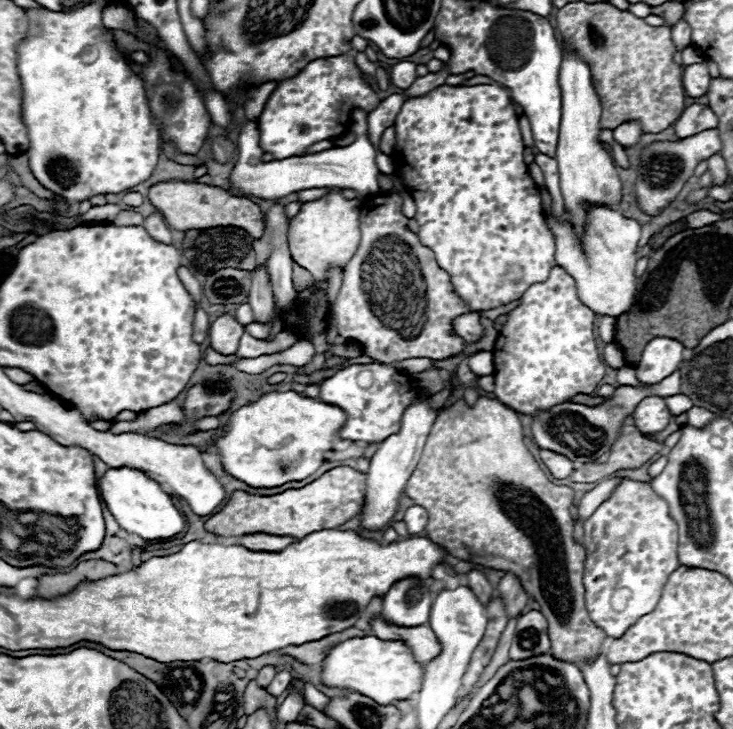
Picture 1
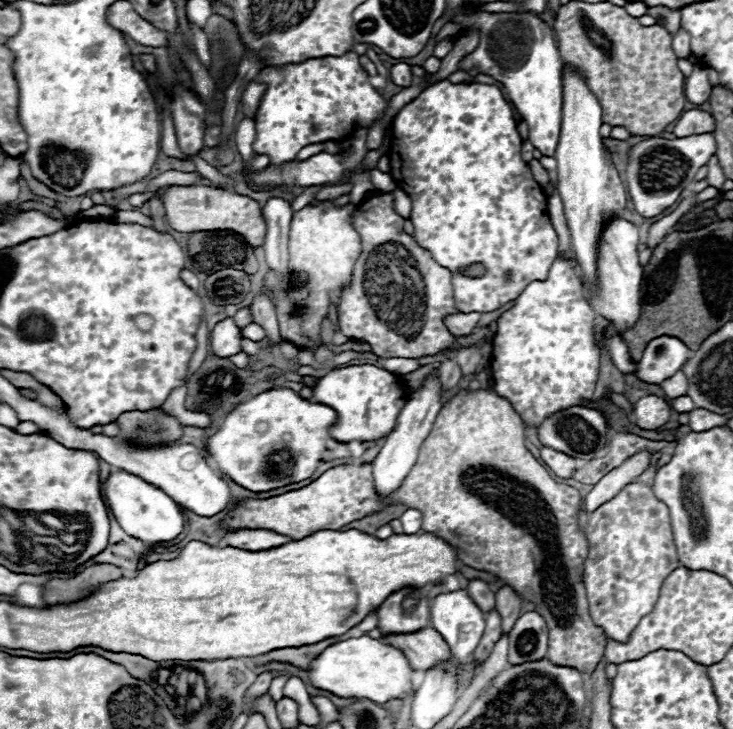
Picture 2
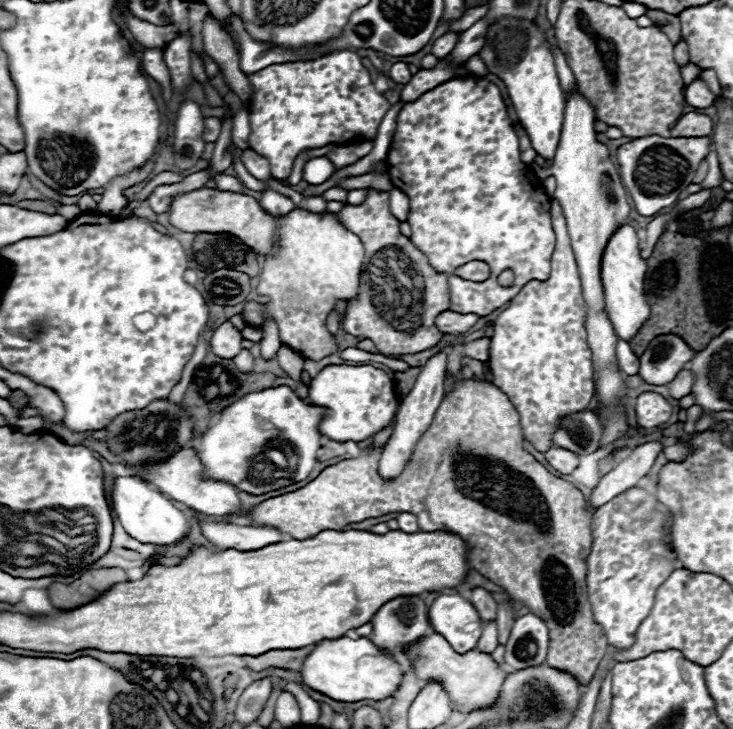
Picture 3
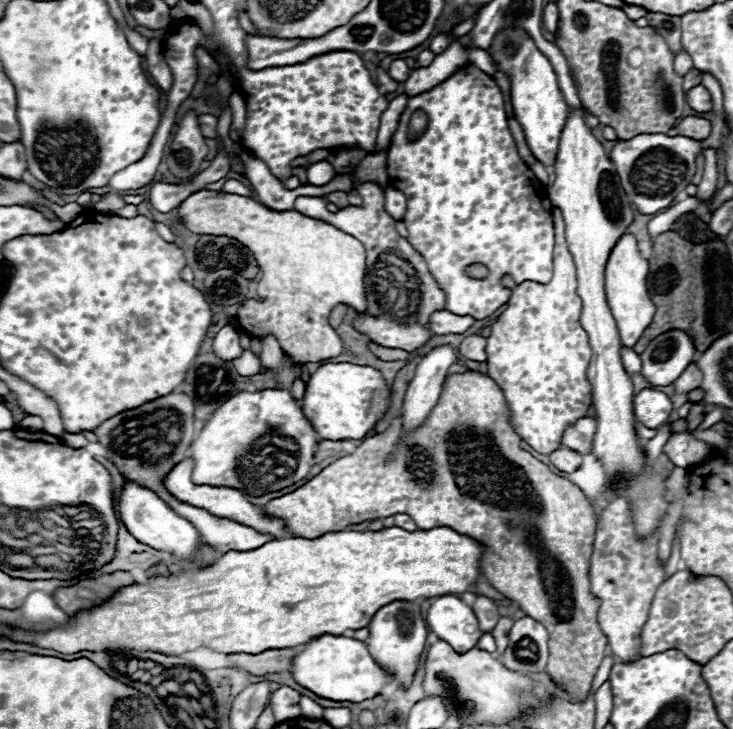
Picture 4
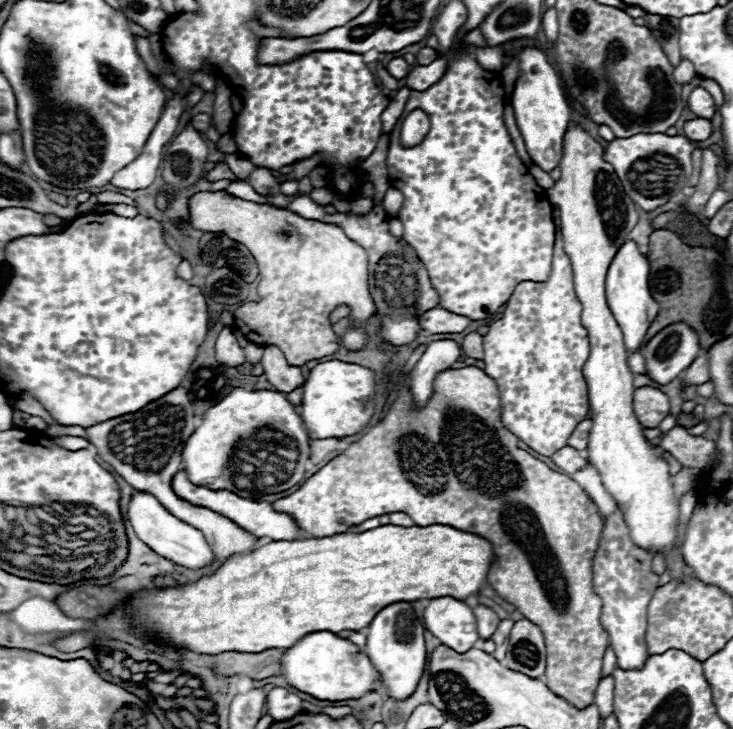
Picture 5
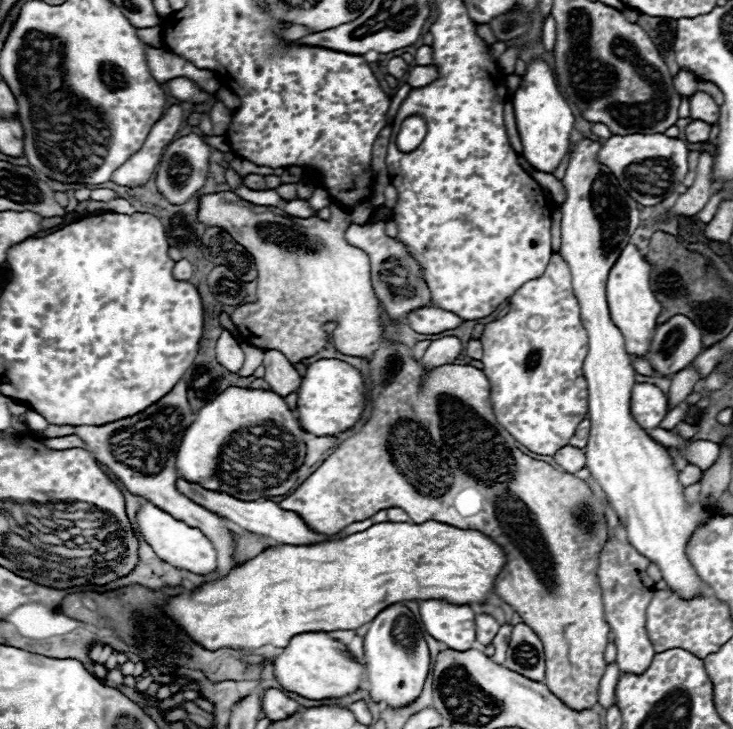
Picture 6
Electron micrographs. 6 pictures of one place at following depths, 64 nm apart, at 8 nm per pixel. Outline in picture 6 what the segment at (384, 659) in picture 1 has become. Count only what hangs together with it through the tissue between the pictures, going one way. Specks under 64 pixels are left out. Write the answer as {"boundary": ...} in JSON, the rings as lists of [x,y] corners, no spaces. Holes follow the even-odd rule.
{"boundary":[[[304,632],[290,640],[282,654],[274,660],[274,678],[288,692],[296,692],[310,700],[320,698],[340,698],[360,688],[362,664],[358,664],[348,652],[346,646],[338,640],[332,640],[326,632]]]}

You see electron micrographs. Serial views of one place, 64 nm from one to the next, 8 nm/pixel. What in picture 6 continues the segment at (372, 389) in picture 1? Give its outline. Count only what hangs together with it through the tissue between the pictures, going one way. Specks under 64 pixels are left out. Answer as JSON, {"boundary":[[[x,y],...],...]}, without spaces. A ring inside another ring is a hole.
{"boundary":[[[316,360],[306,368],[298,388],[298,422],[314,436],[334,436],[350,430],[364,410],[364,382],[356,368],[342,360]]]}

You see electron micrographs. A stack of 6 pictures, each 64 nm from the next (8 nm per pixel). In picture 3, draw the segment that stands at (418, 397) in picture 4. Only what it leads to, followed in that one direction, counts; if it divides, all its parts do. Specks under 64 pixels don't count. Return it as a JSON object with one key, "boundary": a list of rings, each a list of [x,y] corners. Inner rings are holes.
{"boundary":[[[438,352],[434,354],[432,358],[428,358],[428,362],[424,366],[420,366],[420,374],[410,390],[410,394],[406,394],[402,398],[402,404],[398,408],[398,414],[396,414],[396,424],[394,424],[394,434],[390,436],[386,448],[384,448],[384,454],[380,458],[380,476],[382,478],[394,478],[402,472],[404,464],[408,462],[418,438],[422,436],[422,432],[430,426],[440,402],[442,402],[442,396],[444,396],[444,378],[446,378],[446,360],[448,360],[448,354],[446,352]]]}

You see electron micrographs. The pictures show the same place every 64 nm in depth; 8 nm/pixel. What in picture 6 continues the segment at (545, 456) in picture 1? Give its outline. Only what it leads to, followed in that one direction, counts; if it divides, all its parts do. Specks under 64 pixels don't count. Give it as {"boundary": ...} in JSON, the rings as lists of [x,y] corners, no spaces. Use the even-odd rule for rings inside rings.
{"boundary":[[[564,446],[554,454],[554,460],[562,466],[564,472],[576,474],[578,470],[582,470],[586,466],[586,454],[580,448],[572,448],[572,446]]]}

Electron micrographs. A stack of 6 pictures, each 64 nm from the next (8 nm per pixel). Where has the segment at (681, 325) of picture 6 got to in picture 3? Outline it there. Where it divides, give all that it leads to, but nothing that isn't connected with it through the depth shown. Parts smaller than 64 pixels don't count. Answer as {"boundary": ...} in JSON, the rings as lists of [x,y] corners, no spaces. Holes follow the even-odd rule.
{"boundary":[[[676,334],[656,336],[640,356],[640,378],[648,384],[662,386],[676,378],[686,362],[694,358],[694,350]]]}

